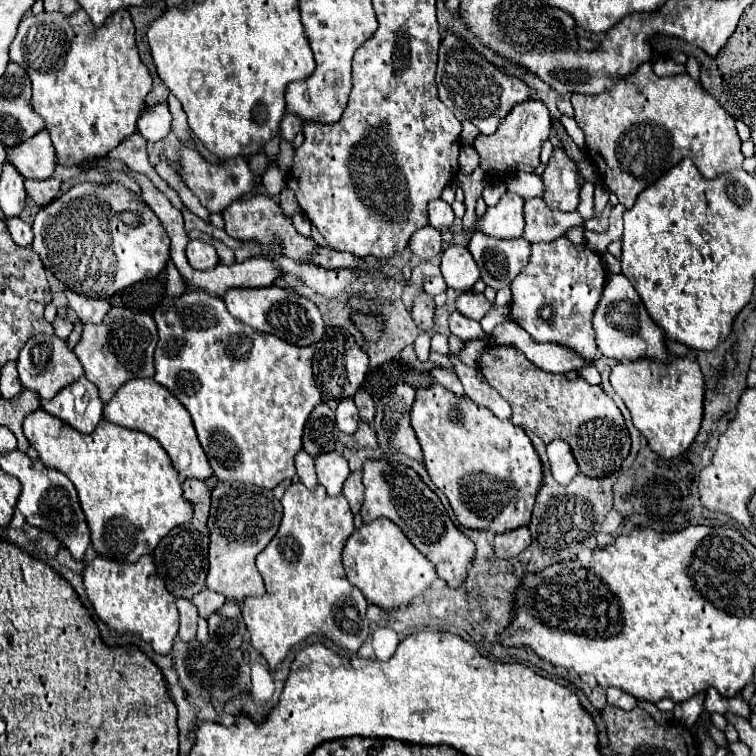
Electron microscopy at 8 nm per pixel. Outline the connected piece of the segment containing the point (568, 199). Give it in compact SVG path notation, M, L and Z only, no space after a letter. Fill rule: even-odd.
M555 149L545 173L541 175L545 183L543 201L551 209L575 211L579 205L579 171L577 165L565 155L563 149Z

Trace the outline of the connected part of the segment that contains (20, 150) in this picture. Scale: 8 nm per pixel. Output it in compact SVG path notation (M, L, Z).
M47 129L39 131L35 137L11 147L7 151L7 161L25 179L49 179L55 169L55 149L51 145Z

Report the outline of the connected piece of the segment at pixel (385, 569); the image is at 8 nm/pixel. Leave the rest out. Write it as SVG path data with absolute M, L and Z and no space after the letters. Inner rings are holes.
M385 517L357 529L345 543L343 565L351 585L361 589L365 599L385 611L409 605L415 597L423 595L437 579L435 567L411 545L401 529Z

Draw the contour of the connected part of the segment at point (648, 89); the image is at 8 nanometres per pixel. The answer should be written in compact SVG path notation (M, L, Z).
M651 63L641 65L635 77L619 81L619 85L613 85L613 89L607 93L589 97L575 93L571 97L571 105L575 109L575 121L585 133L587 155L597 165L607 189L617 195L625 209L631 209L643 189L653 185L685 157L691 157L699 173L707 179L715 179L731 169L741 167L745 159L741 153L741 139L735 129L735 119L689 75L657 77L651 71Z

